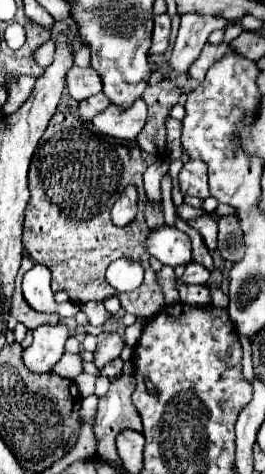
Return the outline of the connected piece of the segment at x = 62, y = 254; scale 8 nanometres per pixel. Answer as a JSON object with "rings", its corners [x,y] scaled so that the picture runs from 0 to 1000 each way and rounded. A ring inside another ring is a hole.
{"rings":[[[211,236],[174,270],[174,278],[151,291],[151,304],[128,321],[121,346],[113,346],[113,405],[121,418],[98,435],[98,464],[91,464],[91,523],[106,527],[113,544],[143,557],[166,557],[196,574],[196,612],[226,616],[242,612],[279,641],[325,641],[347,633],[400,633],[423,620],[445,620],[453,641],[475,658],[506,662],[513,671],[566,671],[619,646],[619,620],[611,603],[596,595],[596,578],[558,557],[558,536],[536,523],[536,498],[551,494],[551,468],[543,468],[543,388],[536,371],[551,363],[558,346],[536,329],[528,312],[460,312],[453,300],[385,291],[362,278],[347,278],[302,249],[279,249],[264,236]],[[483,388],[506,388],[521,401],[521,451],[513,460],[475,477],[430,477],[415,460],[415,443],[445,414],[468,405]],[[445,544],[513,549],[543,565],[543,595],[506,616],[438,616],[408,591],[400,591],[400,565],[415,553]]]}

